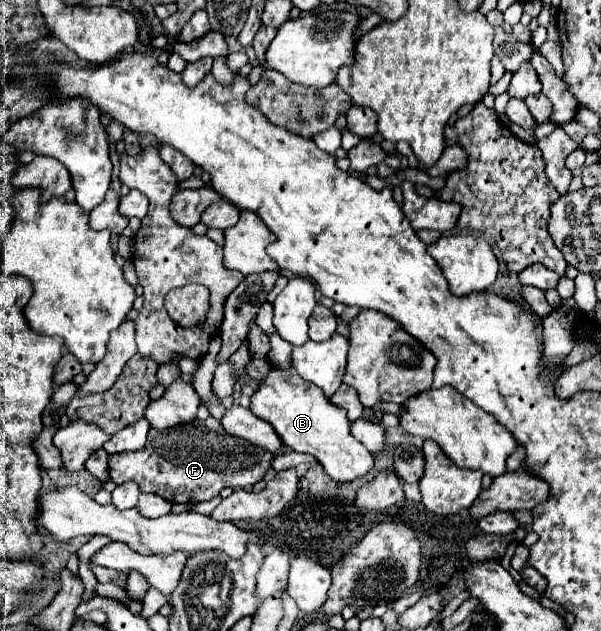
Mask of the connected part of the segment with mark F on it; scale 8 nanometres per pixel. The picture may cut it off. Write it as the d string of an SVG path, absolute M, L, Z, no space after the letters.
M194 419L174 429L150 429L150 439L144 449L110 455L110 479L120 485L136 481L142 493L156 493L170 503L200 503L214 499L224 487L246 487L264 479L272 467L274 453L258 449L238 437L230 437L218 419Z

